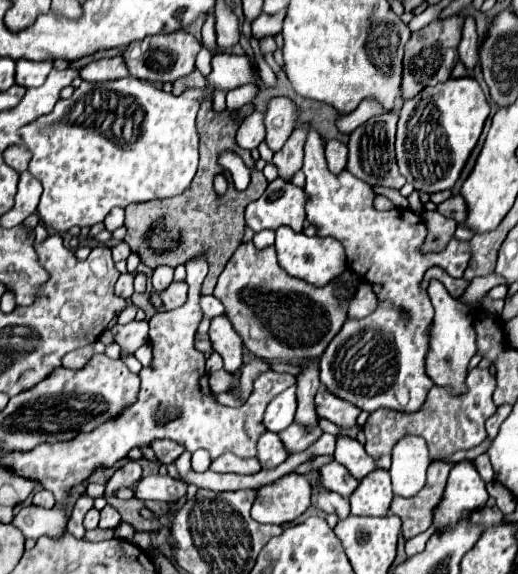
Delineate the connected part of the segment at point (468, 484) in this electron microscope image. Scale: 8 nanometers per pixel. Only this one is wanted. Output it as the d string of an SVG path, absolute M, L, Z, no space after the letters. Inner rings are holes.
M461 460L451 468L447 490L439 510L435 510L433 524L439 532L447 530L459 522L459 518L465 518L467 514L483 508L487 498L489 494L485 490L485 482L475 470L475 464L471 460Z

